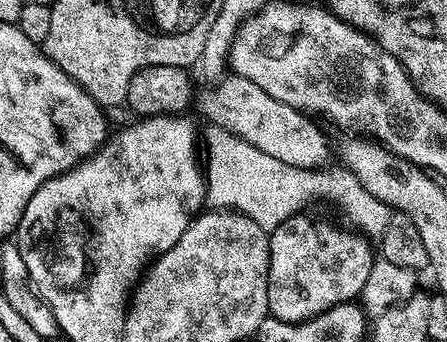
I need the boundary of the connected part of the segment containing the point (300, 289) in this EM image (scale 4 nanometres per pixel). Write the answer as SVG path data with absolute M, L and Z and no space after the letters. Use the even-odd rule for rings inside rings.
M301 214L286 218L286 222L271 229L268 238L268 316L271 319L301 324L359 297L370 275L374 248L363 235L344 228L319 224L308 214Z

